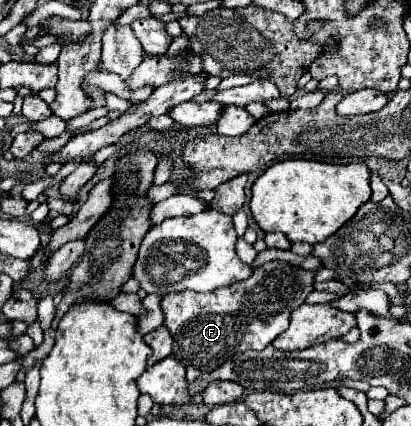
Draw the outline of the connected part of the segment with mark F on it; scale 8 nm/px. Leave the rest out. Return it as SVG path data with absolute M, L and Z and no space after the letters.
M270 261L262 267L254 269L254 275L246 281L234 283L230 287L222 287L210 293L196 293L196 291L182 291L182 293L170 293L162 299L162 311L164 311L164 327L174 337L174 359L178 359L184 367L196 367L200 371L212 371L212 367L220 367L224 359L232 359L234 355L240 355L248 349L264 349L270 345L280 333L288 329L290 313L304 303L306 295L314 289L314 271L304 271L300 267L294 267L284 261Z

